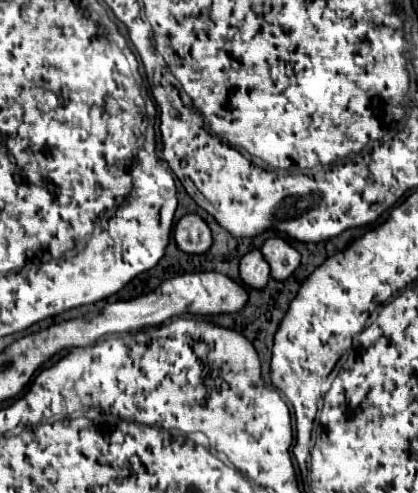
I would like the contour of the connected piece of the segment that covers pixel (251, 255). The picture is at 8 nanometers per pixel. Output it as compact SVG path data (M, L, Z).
M252 250L240 260L240 280L244 286L254 290L266 288L270 280L270 266L264 262L260 250Z

